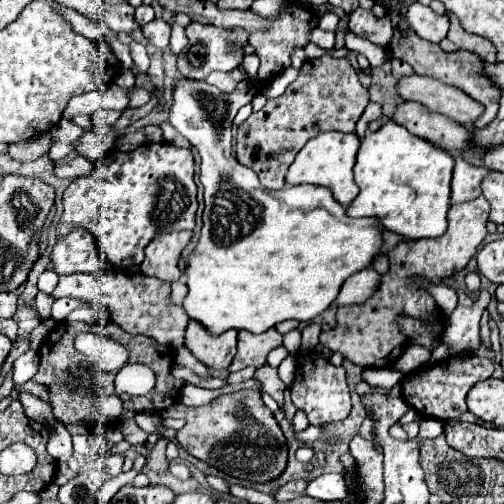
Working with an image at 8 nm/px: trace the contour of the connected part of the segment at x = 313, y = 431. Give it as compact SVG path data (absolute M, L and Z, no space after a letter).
M309 425L303 433L297 433L297 437L303 441L303 443L313 443L315 439L319 439L319 437L323 437L325 435L325 431L323 431L323 427L313 427L313 425Z

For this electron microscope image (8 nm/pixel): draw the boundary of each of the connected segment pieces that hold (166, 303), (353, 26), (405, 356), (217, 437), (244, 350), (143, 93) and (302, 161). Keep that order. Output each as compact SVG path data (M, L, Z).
M107 265L95 273L73 273L59 277L59 285L55 287L53 297L79 297L93 303L103 303L111 313L111 321L117 323L123 331L131 335L147 335L157 343L175 349L183 345L189 317L179 305L171 301L171 285L167 281L147 277L143 273L139 273L139 279L137 275L129 277L125 271Z
M375 4L370 9L358 7L349 15L349 31L353 31L359 37L365 37L377 45L387 47L393 37L391 19L387 15L386 8Z
M411 343L411 345L405 347L399 361L395 361L395 365L391 369L399 371L399 373L409 373L409 371L425 365L427 357L431 357L431 349L427 349L423 345L417 345L417 343Z
M257 389L219 395L219 399L203 407L171 405L161 413L161 417L185 419L185 427L177 431L179 445L189 455L217 467L225 475L247 479L251 483L267 483L281 477L287 467L287 439L273 413L263 405Z
M269 329L261 335L249 333L249 331L239 331L239 343L237 343L237 355L233 359L233 363L229 365L229 371L241 371L249 365L253 367L261 367L265 365L267 353L275 347L279 347L283 343L283 337L275 331Z
M135 89L135 91L131 93L129 107L141 107L141 105L145 105L149 99L151 99L151 93L149 93L147 89Z
M327 131L323 135L313 137L307 141L307 145L297 153L295 161L291 163L285 181L289 185L321 185L327 187L335 201L339 201L343 207L349 207L349 203L357 197L359 187L353 181L353 165L355 165L355 155L359 149L359 137L353 133L339 133L339 131Z

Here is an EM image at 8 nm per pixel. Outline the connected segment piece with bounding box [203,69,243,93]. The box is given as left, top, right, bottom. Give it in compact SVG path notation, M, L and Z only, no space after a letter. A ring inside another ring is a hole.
M233 69L233 71L227 71L227 73L211 73L203 81L209 83L209 85L215 85L223 93L229 93L229 91L233 91L237 87L237 83L241 79L243 79L243 73L239 69Z

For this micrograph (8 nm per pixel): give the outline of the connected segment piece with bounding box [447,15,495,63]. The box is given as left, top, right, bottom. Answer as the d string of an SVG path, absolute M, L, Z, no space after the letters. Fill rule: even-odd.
M449 15L449 19L451 19L451 29L449 29L449 35L447 35L447 37L449 37L459 49L467 49L467 51L479 55L483 61L495 63L495 47L493 47L489 41L485 41L485 39L479 37L479 35L473 35L473 33L463 31L455 15Z

